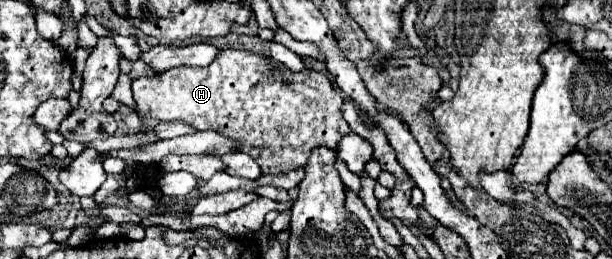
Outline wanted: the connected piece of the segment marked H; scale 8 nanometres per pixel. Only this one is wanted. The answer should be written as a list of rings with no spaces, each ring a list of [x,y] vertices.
[[[223,50],[219,58],[207,68],[179,66],[151,78],[135,78],[131,82],[133,98],[143,114],[149,114],[157,122],[181,120],[197,130],[215,130],[233,142],[239,150],[249,154],[261,166],[263,174],[285,174],[299,166],[305,166],[311,150],[325,146],[337,150],[343,136],[351,134],[349,124],[343,120],[341,92],[331,84],[331,80],[315,70],[291,72],[287,70],[287,82],[281,72],[271,70],[271,60],[257,52],[247,50]]]

